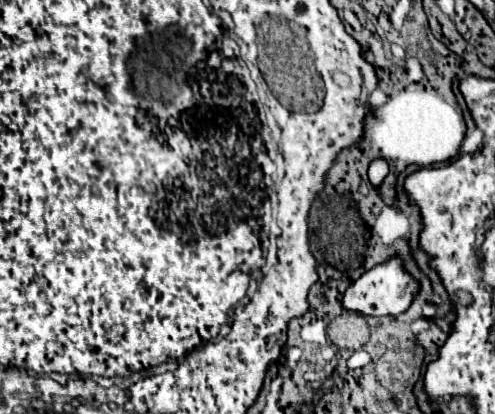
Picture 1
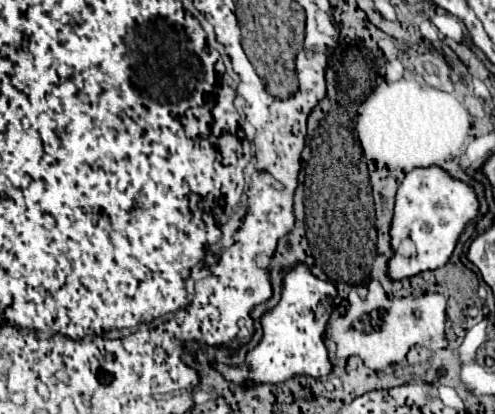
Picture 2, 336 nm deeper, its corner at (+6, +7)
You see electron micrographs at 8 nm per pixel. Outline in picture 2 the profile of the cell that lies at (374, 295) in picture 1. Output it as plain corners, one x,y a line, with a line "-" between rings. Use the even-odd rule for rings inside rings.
436,166
416,168
410,174
406,174
406,178
400,184
398,194
396,194
394,218
390,224
390,246
394,248
394,256
390,258
390,264
388,264
390,280
412,278
420,272
436,270
436,268
444,266
456,246
460,232
472,218
476,218
476,212
478,212
478,200
476,200
474,192
470,190
470,186
460,180
452,180
442,168
436,168

